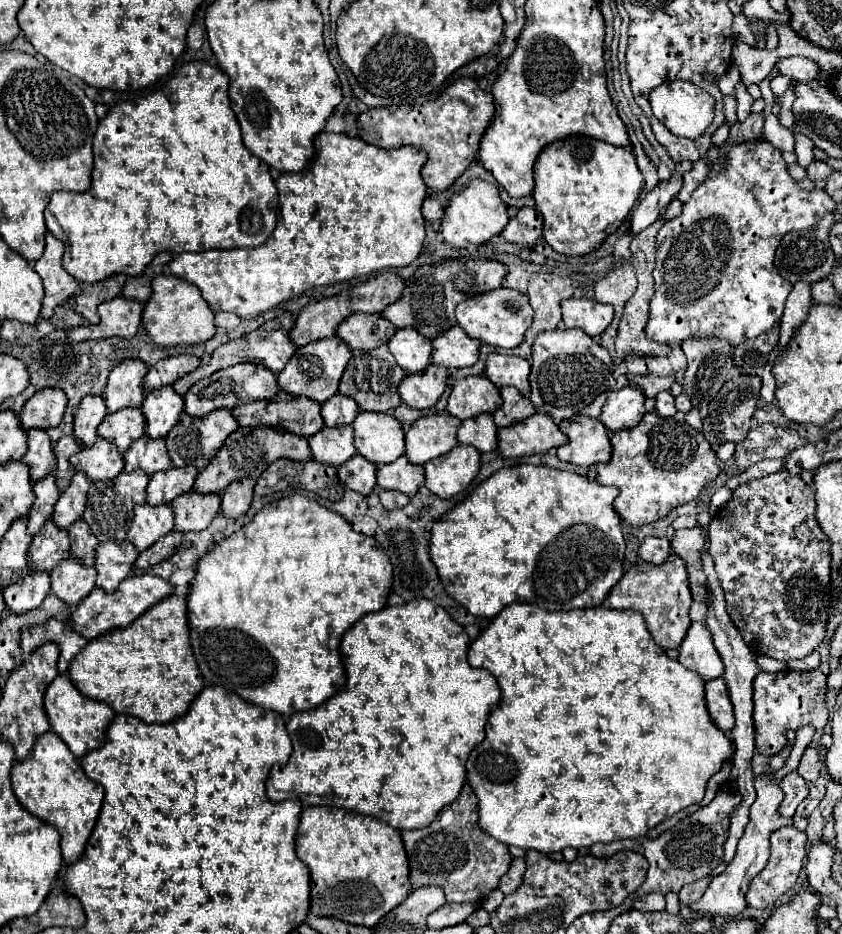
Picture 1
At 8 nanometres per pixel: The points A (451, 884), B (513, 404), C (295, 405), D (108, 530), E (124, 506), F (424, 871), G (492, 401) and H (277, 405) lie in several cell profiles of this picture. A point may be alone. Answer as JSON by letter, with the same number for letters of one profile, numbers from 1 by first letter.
{"A":1,"B":2,"C":3,"D":4,"E":4,"F":1,"G":5,"H":3}

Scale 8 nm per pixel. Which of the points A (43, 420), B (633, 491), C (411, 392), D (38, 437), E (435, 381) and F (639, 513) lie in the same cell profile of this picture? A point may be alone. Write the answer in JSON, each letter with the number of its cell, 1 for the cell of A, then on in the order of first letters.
{"A":1,"B":2,"C":3,"D":4,"E":3,"F":2}

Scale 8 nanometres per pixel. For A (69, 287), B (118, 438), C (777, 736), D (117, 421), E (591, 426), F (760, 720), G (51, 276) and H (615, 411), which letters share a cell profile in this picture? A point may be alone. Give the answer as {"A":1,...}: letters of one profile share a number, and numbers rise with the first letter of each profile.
{"A":1,"B":2,"C":3,"D":2,"E":4,"F":3,"G":1,"H":5}

